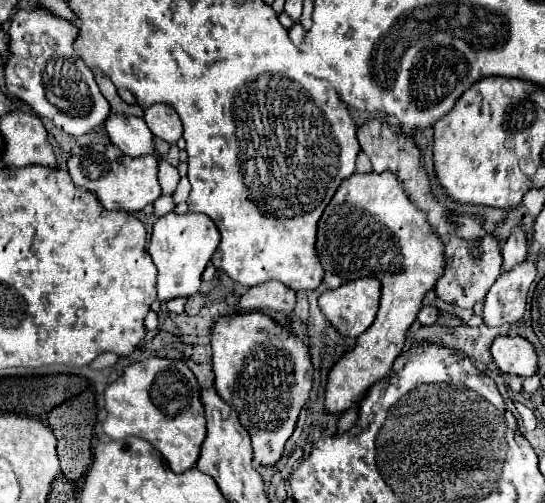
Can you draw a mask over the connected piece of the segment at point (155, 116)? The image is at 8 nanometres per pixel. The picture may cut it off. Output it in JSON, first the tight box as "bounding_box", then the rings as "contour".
{"bounding_box":[144,104,182,144],"contour":[[[154,104],[146,110],[144,120],[156,138],[176,144],[182,138],[182,122],[176,110],[168,104]]]}

